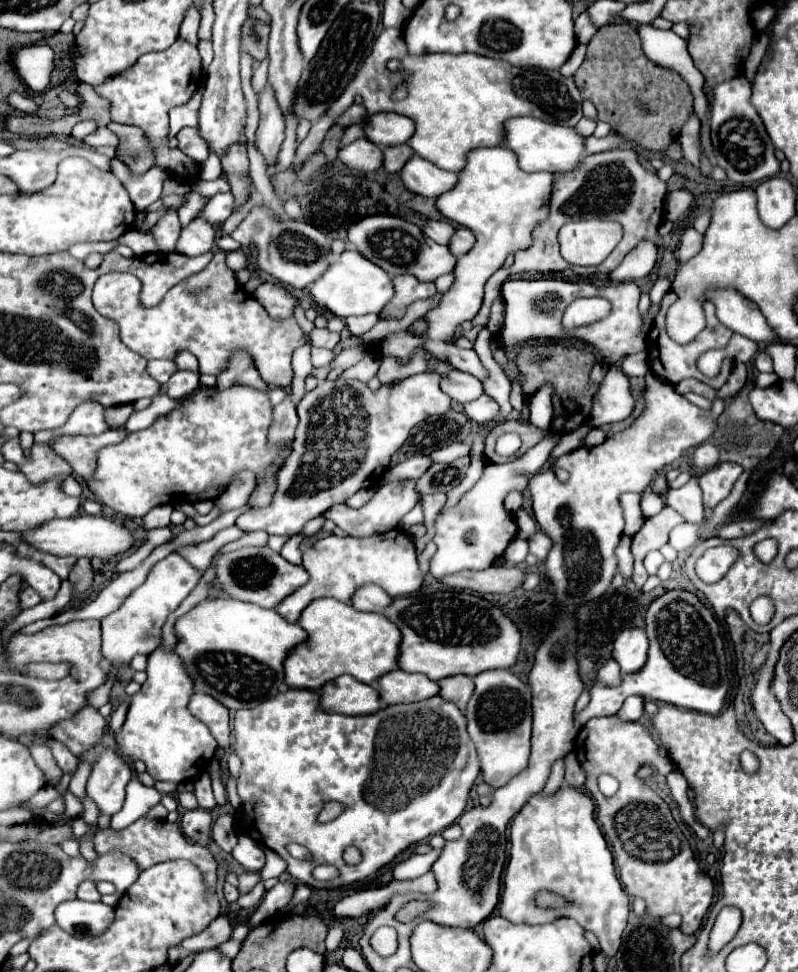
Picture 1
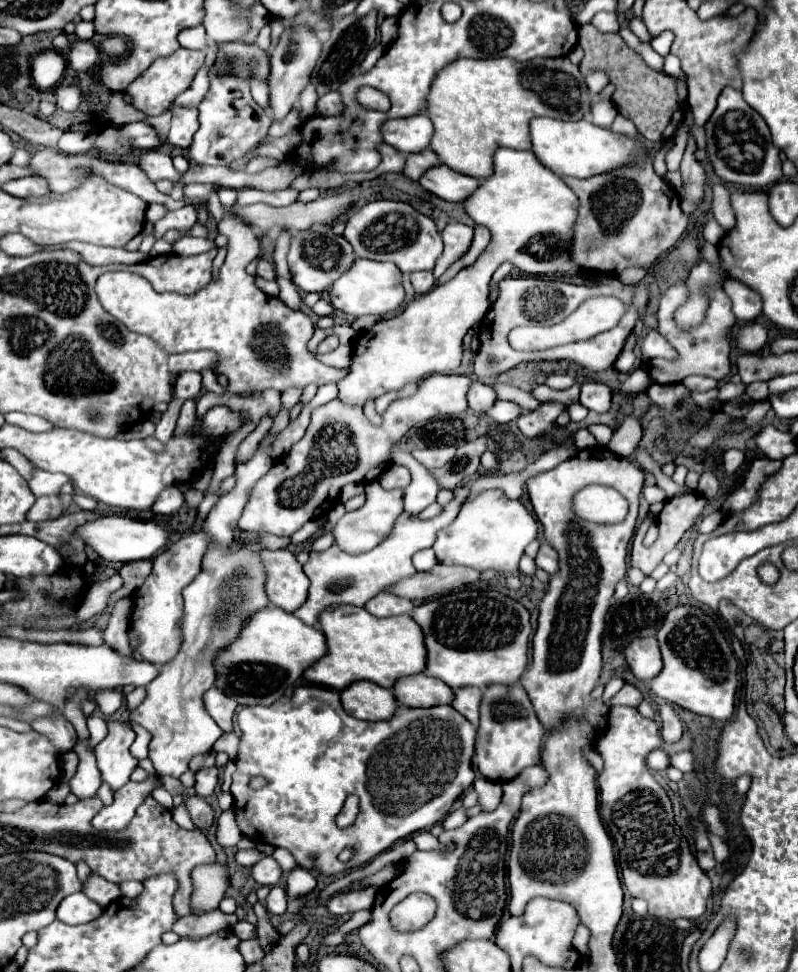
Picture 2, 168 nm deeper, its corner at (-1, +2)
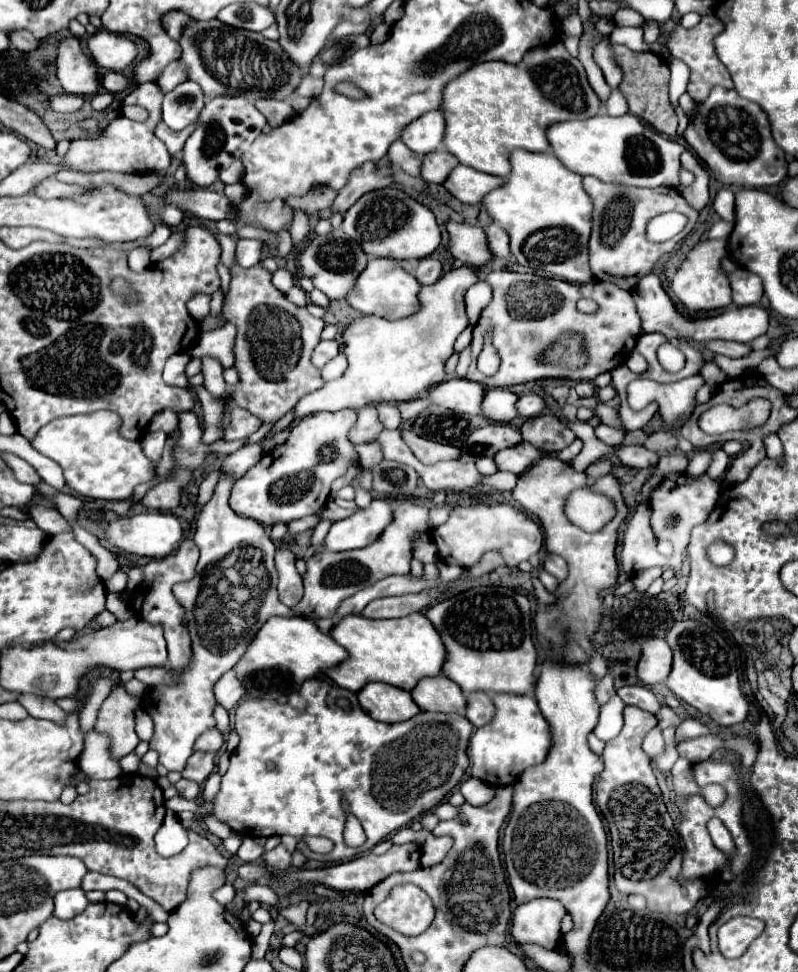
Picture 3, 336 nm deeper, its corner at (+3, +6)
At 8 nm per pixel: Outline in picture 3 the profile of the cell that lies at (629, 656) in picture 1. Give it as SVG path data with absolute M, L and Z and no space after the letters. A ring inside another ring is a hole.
M648 638L642 644L642 658L638 662L638 678L644 686L660 684L672 670L672 648L664 638Z

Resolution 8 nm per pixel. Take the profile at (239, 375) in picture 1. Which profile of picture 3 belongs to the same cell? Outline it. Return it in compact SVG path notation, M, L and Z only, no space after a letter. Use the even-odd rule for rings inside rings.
M236 406L232 414L232 422L226 430L226 440L244 440L250 434L254 434L260 426L262 424L258 422L258 418L254 418L248 410L242 410Z

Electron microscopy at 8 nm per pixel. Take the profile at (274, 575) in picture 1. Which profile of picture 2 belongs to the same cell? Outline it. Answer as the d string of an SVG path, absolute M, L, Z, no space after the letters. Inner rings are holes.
M288 548L280 550L260 550L258 552L264 572L266 572L266 594L268 600L286 610L292 612L298 608L308 594L308 578L298 564L296 556Z

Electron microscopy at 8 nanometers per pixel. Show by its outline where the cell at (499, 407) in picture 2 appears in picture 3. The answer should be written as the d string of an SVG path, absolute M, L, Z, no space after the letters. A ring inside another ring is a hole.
M522 394L518 400L518 414L520 418L536 418L548 410L548 404L538 394Z

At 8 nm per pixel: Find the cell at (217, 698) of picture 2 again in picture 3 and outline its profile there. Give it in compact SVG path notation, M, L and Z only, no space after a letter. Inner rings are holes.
M230 670L226 672L214 686L214 696L216 696L216 702L222 704L226 710L232 710L240 698L246 694L246 688L244 684L238 680L236 672Z

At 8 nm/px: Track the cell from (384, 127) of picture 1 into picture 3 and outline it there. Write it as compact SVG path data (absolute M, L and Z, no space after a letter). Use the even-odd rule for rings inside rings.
M436 110L436 112L424 114L422 118L406 126L406 132L402 132L402 140L410 150L418 154L430 154L442 146L444 128L446 128L444 114Z

